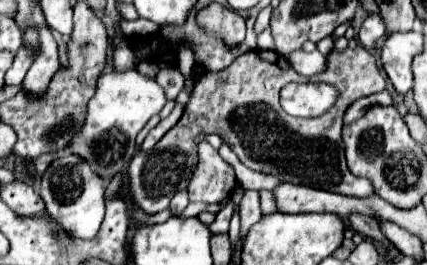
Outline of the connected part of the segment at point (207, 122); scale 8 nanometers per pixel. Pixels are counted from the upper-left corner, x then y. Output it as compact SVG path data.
M362 46L346 48L344 52L330 52L330 68L308 80L326 80L338 88L340 96L338 102L318 118L294 118L282 110L278 102L280 88L294 80L304 78L290 68L284 56L266 50L246 52L228 68L214 74L202 74L186 104L186 114L182 114L154 150L138 152L132 158L128 168L130 200L148 214L166 210L172 196L188 186L196 168L196 146L204 134L210 132L218 134L250 170L280 176L284 182L304 184L354 198L370 198L370 194L376 194L370 180L350 174L344 158L344 142L340 138L346 108L354 100L386 88L386 80L376 66L376 58Z

